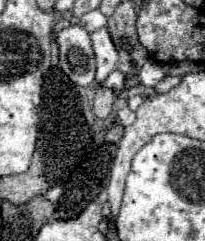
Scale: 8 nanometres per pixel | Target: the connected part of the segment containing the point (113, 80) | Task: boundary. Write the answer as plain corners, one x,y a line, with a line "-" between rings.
113,71
113,73
111,73
111,75
109,75
109,77
107,77
99,87
103,87
103,89
117,89
117,91
119,91
119,89
123,87
123,79
125,79
123,73

